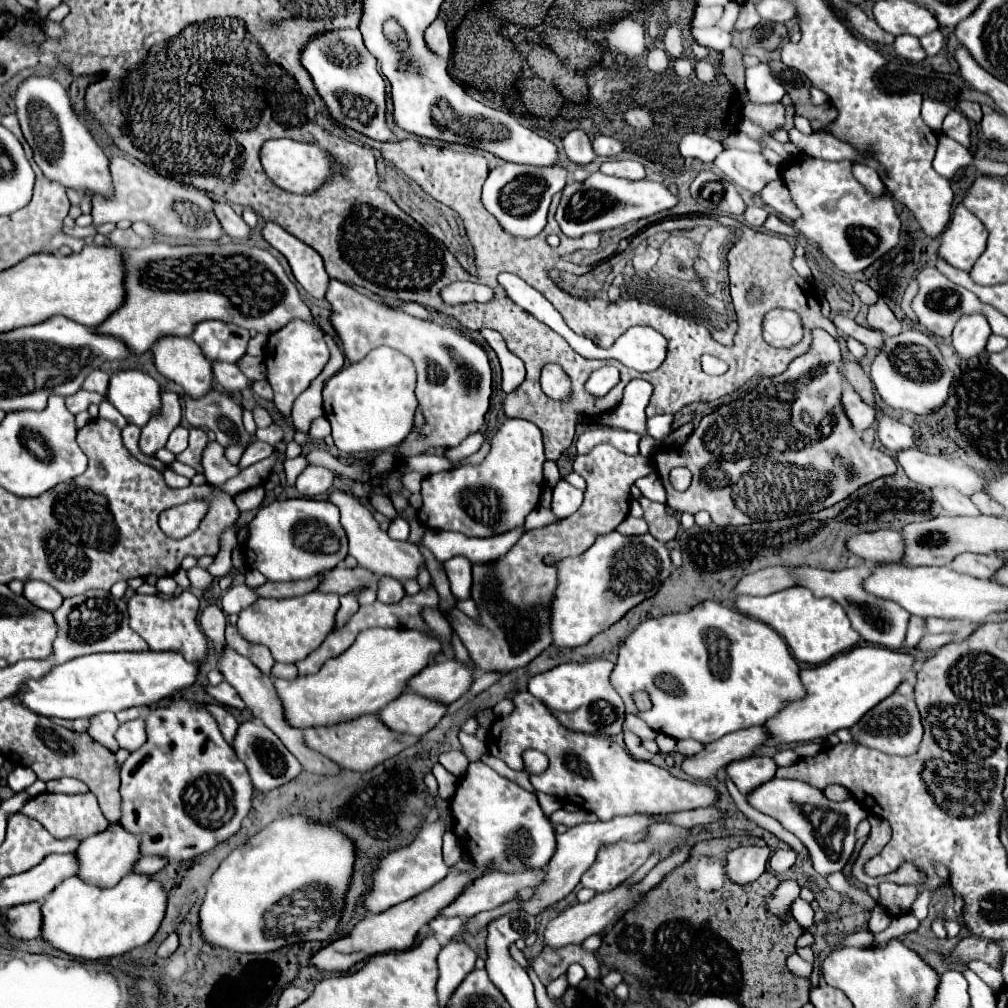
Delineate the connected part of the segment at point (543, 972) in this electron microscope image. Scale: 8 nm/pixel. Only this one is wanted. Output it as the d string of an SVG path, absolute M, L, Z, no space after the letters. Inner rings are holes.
M566 946L566 948L544 948L540 952L540 956L532 962L534 972L538 974L540 982L544 986L548 986L552 980L556 980L560 974L564 974L568 970L570 964L582 964L586 970L588 978L600 978L600 970L598 970L598 960L594 954L582 950L582 946Z

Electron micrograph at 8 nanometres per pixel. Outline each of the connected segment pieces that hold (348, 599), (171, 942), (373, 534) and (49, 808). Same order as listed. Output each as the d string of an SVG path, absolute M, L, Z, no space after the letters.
M364 588L340 596L340 610L338 610L338 614L336 614L336 628L340 628L340 626L342 626L342 624L344 624L344 622L346 622L358 608L360 608L356 596L358 596L362 590L364 590Z
M172 932L172 934L160 944L160 948L158 948L158 956L160 956L160 958L168 958L170 954L176 952L176 948L178 948L178 934Z
M340 490L330 492L328 502L338 506L340 522L342 522L346 534L350 536L350 554L358 560L358 564L362 568L374 572L376 576L392 576L400 582L418 576L418 566L424 564L424 556L420 554L416 544L392 540L386 532L380 530L372 512L364 504L360 504L360 500L356 496L352 496L350 492L340 492Z
M40 794L34 796L22 810L22 814L38 820L54 838L68 838L76 836L80 840L102 832L110 822L98 808L98 800L94 794Z

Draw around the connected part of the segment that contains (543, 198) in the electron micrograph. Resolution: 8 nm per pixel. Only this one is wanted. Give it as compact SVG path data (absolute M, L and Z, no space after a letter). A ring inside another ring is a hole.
M502 164L490 170L482 190L482 204L498 220L504 232L516 238L532 238L544 230L552 196L564 186L566 186L566 170L560 166L530 168L520 164Z

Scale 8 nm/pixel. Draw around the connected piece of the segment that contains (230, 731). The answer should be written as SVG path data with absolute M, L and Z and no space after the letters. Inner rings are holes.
M208 704L208 710L218 720L218 726L222 730L222 734L224 734L224 740L228 744L232 744L232 740L236 736L236 730L238 730L238 722L234 720L234 716L228 710L224 710L222 706L218 706L218 704Z

